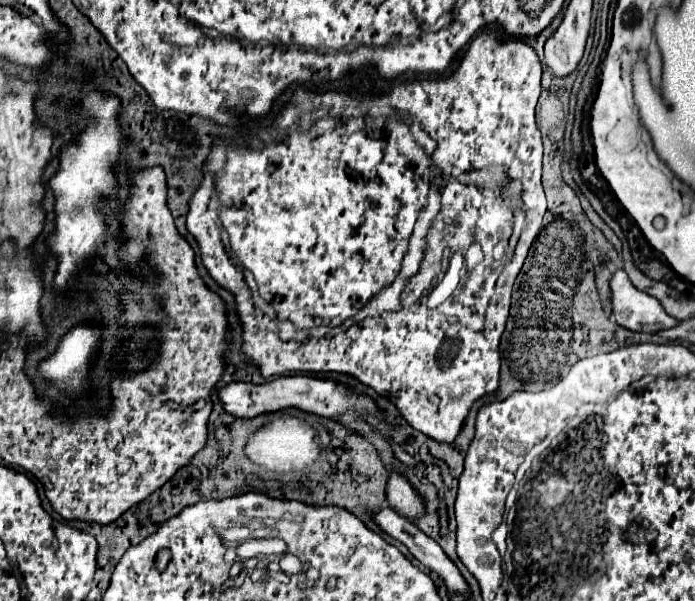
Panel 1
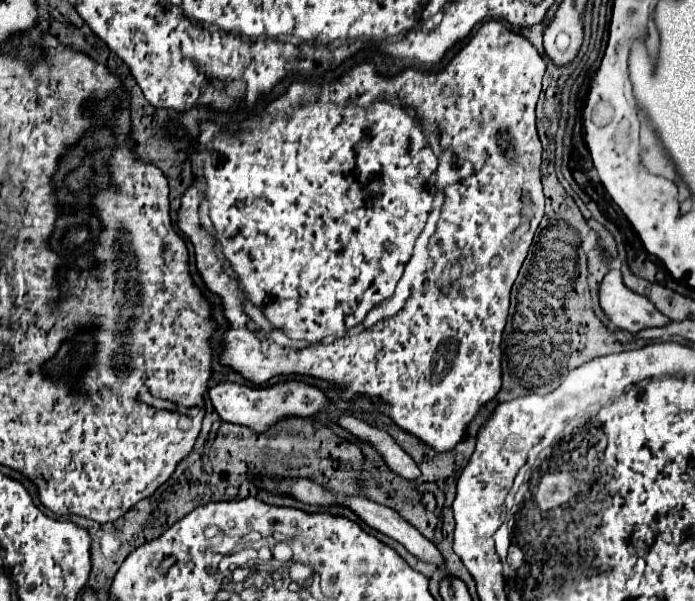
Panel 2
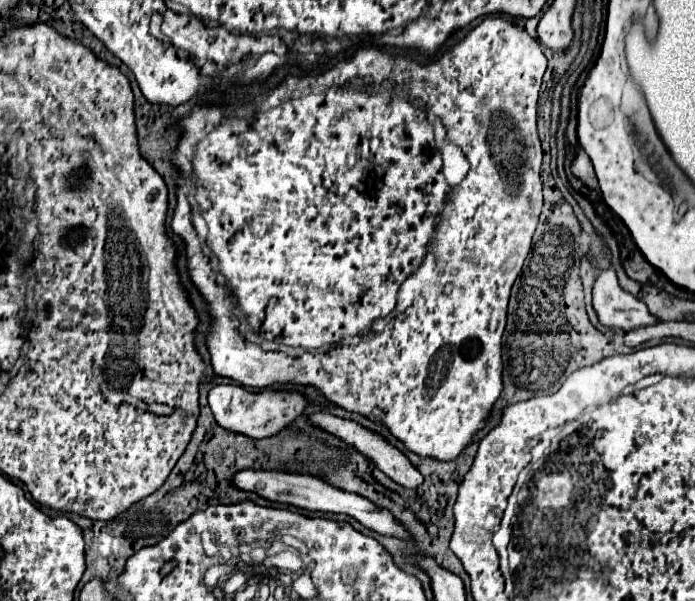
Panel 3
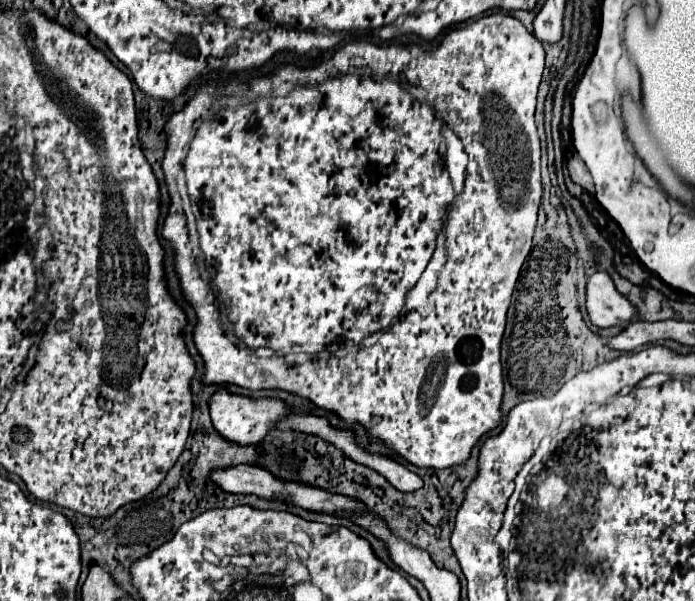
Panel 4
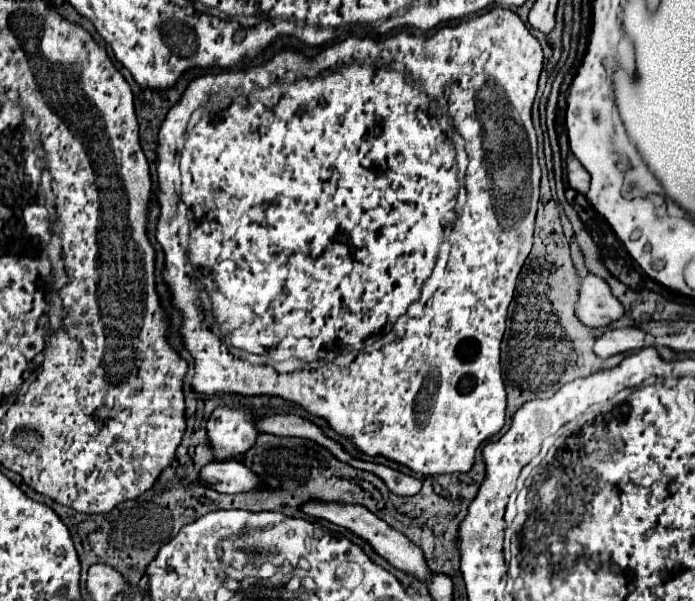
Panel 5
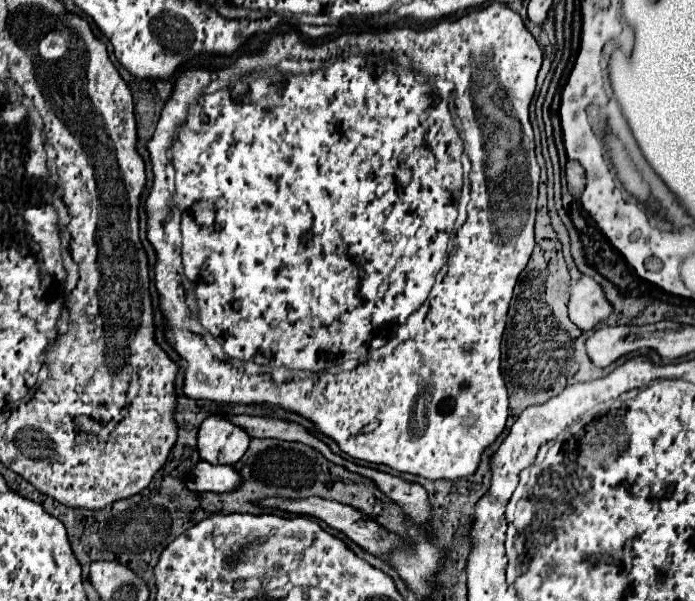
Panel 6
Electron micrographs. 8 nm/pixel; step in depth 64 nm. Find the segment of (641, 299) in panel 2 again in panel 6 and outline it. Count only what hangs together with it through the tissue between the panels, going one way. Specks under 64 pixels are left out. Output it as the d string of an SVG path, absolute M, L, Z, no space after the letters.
M582 276L576 284L572 284L568 314L576 326L582 330L592 330L600 322L608 320L612 312L614 306L608 302L602 286L594 278Z

